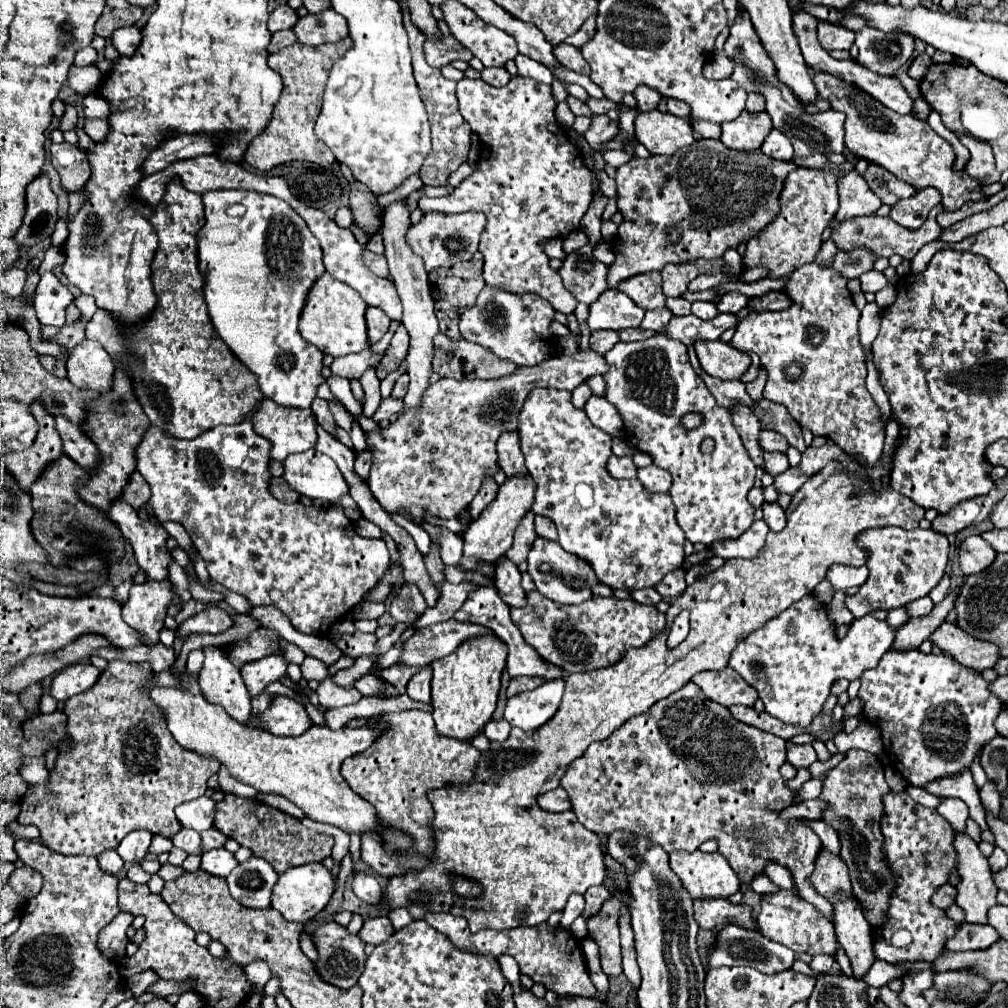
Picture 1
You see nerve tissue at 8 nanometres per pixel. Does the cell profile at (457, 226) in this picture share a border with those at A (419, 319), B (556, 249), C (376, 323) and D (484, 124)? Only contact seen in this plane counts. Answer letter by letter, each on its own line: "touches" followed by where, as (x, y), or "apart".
A: touches (414, 252)
B: apart
C: apart
D: touches (464, 212)

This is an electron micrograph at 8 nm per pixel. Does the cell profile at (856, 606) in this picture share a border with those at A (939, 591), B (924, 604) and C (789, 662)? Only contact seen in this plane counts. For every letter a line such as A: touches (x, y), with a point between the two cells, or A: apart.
A: touches (938, 583)
B: touches (916, 600)
C: touches (863, 616)

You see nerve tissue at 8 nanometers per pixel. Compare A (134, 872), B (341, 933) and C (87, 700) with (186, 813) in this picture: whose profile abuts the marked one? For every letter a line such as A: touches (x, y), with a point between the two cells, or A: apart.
A: apart
B: apart
C: touches (184, 802)

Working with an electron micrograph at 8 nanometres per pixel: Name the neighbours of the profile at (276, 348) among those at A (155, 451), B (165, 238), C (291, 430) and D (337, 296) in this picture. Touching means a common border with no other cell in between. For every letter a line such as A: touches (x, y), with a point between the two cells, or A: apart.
A: apart
B: touches (207, 307)
C: touches (285, 406)
D: touches (301, 313)

